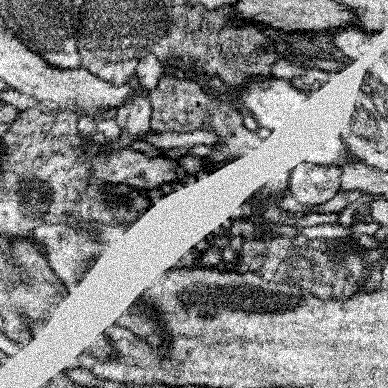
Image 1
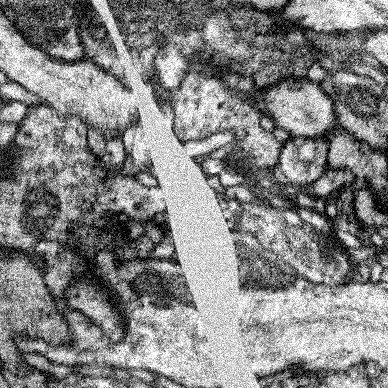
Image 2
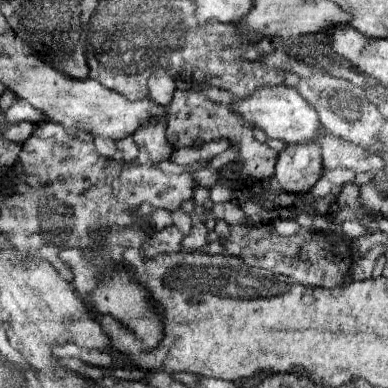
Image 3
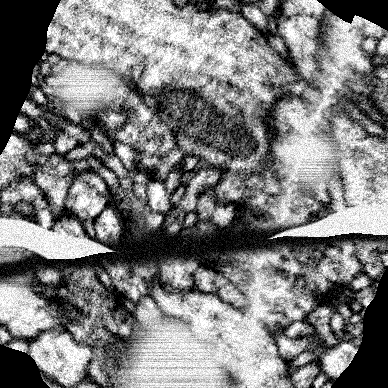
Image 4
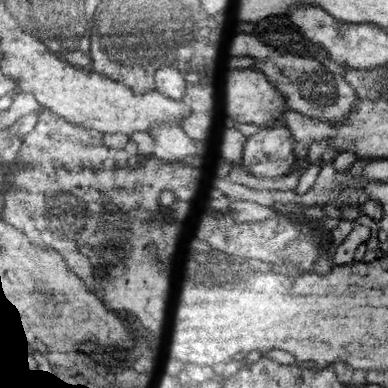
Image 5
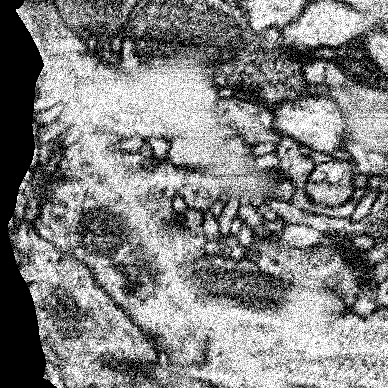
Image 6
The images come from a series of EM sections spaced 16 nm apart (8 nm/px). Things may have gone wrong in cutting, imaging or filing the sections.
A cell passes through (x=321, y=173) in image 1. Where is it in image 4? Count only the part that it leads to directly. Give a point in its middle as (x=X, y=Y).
(x=88, y=193)

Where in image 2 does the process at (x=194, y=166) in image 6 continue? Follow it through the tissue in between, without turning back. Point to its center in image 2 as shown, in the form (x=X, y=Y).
(x=139, y=142)

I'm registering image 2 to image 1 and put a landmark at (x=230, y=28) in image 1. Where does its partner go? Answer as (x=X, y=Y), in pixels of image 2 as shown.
(x=278, y=31)

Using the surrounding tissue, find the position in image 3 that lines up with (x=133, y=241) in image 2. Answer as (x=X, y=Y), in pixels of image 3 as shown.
(x=160, y=233)

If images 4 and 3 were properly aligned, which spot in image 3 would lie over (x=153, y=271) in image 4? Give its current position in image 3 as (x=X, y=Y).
(x=169, y=131)

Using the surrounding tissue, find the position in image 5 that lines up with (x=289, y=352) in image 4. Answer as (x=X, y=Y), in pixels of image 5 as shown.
(x=23, y=101)

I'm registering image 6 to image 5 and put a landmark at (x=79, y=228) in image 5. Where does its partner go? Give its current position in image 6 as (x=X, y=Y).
(x=115, y=246)

